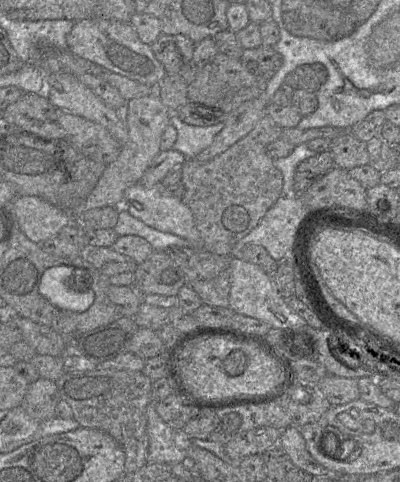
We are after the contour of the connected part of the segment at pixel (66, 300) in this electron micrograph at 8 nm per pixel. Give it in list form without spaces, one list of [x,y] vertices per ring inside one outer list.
[[[55,266],[44,271],[39,293],[53,305],[76,312],[87,310],[94,302],[93,290],[78,291],[78,282],[71,279],[72,267]]]

